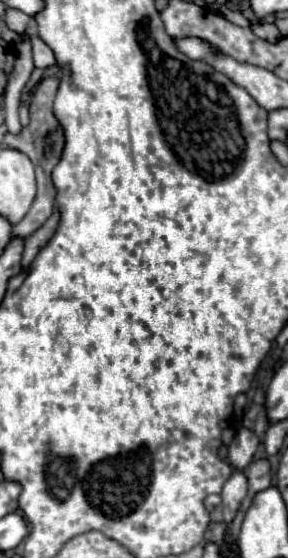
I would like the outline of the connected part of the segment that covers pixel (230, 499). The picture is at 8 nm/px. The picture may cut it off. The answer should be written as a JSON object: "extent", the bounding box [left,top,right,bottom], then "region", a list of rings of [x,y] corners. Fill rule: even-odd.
{"extent":[222,472,248,524],"region":[[[232,472],[230,480],[226,482],[224,490],[222,490],[222,514],[224,514],[224,522],[230,524],[240,508],[240,502],[244,500],[246,496],[246,488],[248,488],[248,482],[246,482],[246,476],[244,472]]]}

